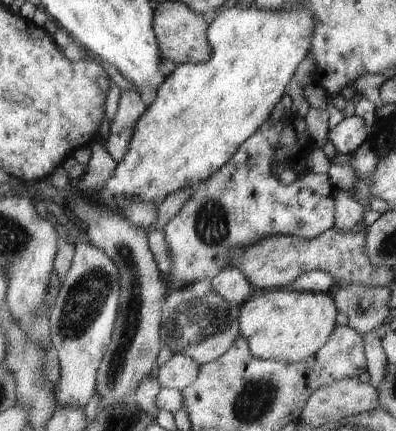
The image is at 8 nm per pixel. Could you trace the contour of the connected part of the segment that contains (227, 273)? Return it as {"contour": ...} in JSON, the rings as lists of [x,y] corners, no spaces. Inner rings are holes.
{"contour":[[[225,268],[210,280],[211,290],[222,295],[229,303],[242,306],[257,293],[246,275],[238,269]]]}

